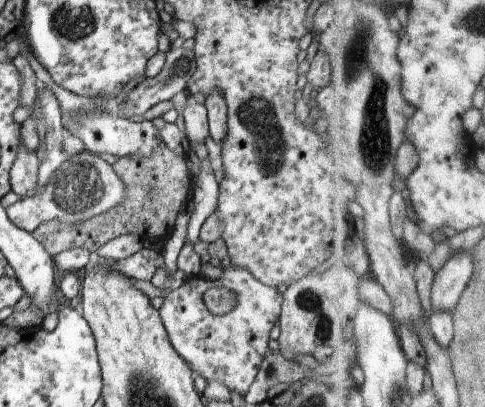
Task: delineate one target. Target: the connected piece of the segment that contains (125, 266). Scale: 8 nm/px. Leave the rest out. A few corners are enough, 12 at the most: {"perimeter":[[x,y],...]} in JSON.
{"perimeter":[[143,248],[127,260],[109,262],[127,278],[150,281],[162,256]]}

